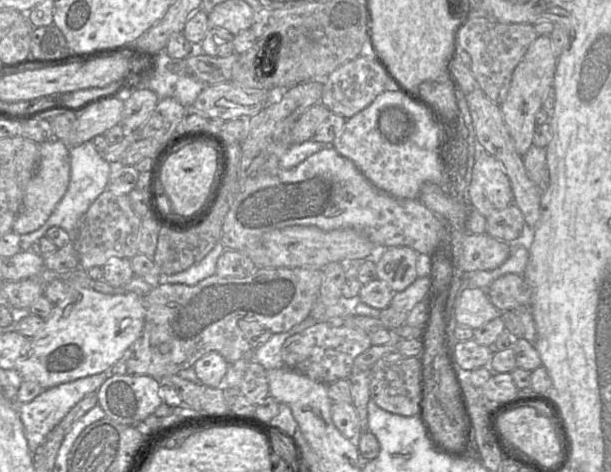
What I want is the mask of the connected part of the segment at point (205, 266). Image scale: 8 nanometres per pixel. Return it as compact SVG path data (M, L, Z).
M220 240L200 262L180 273L161 278L159 284L196 285L201 280L216 274L218 258L225 250L226 248Z

